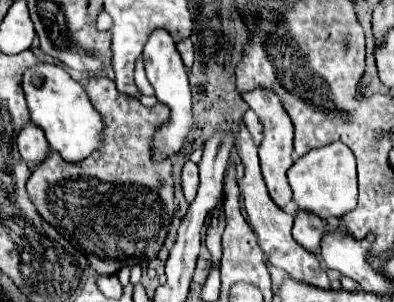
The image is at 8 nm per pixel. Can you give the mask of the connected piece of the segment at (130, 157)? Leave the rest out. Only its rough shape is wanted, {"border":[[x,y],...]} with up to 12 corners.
{"border":[[104,76],[86,92],[106,122],[80,164],[60,154],[26,188],[98,276],[148,262],[176,210],[150,150],[162,104]]}

